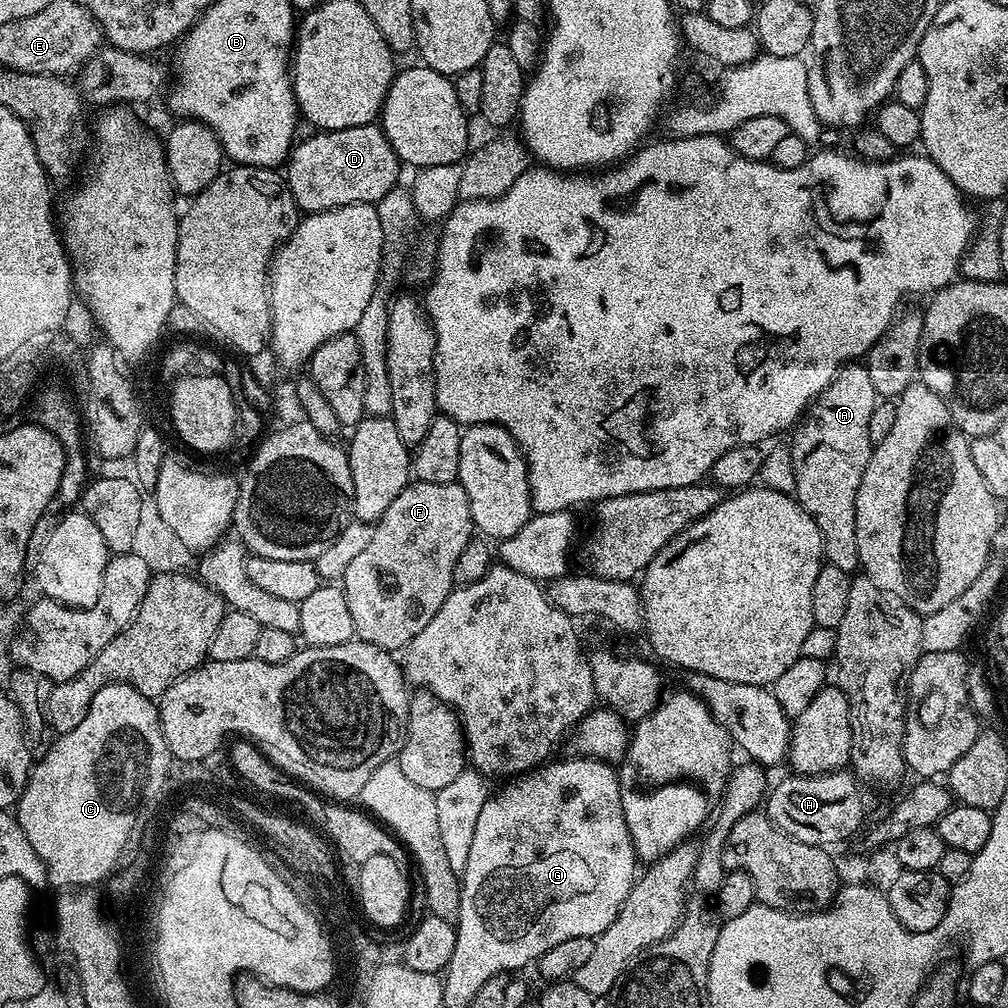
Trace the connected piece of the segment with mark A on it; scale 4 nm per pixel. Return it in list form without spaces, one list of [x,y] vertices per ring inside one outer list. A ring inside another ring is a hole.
[[[849,362],[830,386],[808,407],[791,433],[794,458],[795,497],[814,518],[824,543],[824,559],[849,574],[860,568],[856,533],[856,499],[862,474],[870,462],[874,445],[870,442],[870,414],[878,397],[867,367]]]

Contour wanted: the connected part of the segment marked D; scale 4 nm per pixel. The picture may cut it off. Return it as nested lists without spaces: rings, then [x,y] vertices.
[[[373,122],[333,132],[316,130],[311,134],[313,136],[306,137],[304,141],[301,139],[293,147],[286,161],[286,169],[288,168],[286,179],[290,186],[290,194],[294,194],[294,202],[301,213],[325,212],[351,204],[375,205],[382,198],[382,194],[390,191],[401,179],[402,161],[394,154],[384,129],[379,123]]]

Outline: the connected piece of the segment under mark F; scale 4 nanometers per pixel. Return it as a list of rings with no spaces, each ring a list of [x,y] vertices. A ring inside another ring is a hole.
[[[409,482],[402,494],[390,502],[386,514],[375,521],[369,544],[363,548],[362,554],[358,554],[358,558],[354,558],[354,563],[344,575],[342,587],[350,606],[350,618],[354,618],[356,636],[393,654],[407,648],[415,636],[422,634],[426,622],[438,614],[438,606],[442,606],[442,602],[446,602],[451,594],[454,566],[462,550],[466,550],[473,539],[470,498],[466,498],[466,490],[460,483]]]

